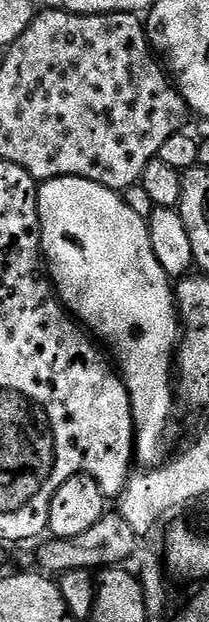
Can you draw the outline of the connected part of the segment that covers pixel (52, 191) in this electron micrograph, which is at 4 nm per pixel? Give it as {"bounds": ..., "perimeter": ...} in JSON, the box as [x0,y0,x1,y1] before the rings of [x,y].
{"bounds":[39,175,181,469],"perimeter":[[[66,175],[64,179],[46,180],[39,188],[39,232],[43,238],[43,258],[49,278],[58,294],[59,302],[67,308],[68,312],[96,340],[107,342],[106,350],[117,368],[123,384],[127,386],[129,401],[131,402],[131,412],[135,422],[135,459],[144,468],[151,469],[162,464],[168,458],[167,455],[167,430],[171,427],[171,418],[175,415],[175,399],[177,400],[177,387],[173,382],[173,368],[175,366],[175,356],[181,338],[181,324],[179,322],[179,312],[175,306],[175,293],[172,280],[163,272],[157,257],[153,257],[153,245],[149,241],[149,229],[147,220],[137,217],[133,209],[123,200],[122,194],[110,191],[108,187],[97,185],[88,179],[77,179],[73,175]]]}

